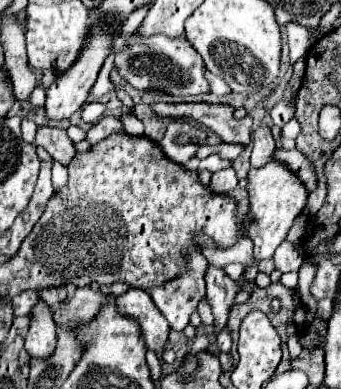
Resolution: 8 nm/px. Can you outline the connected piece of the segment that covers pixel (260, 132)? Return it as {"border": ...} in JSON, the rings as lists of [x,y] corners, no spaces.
{"border":[[[260,125],[254,131],[254,149],[252,149],[252,167],[262,167],[270,161],[274,161],[274,153],[276,153],[276,145],[274,145],[274,137],[270,133],[270,127]]]}

